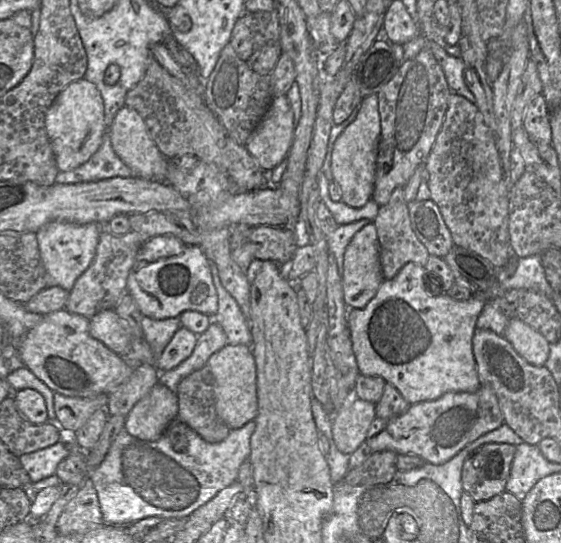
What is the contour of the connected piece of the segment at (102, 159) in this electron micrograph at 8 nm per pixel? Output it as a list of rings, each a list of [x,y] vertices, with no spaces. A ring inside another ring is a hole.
[[[109,131],[104,133],[99,149],[88,161],[71,171],[59,171],[56,183],[94,182],[112,177],[133,177],[131,169],[115,153]]]

